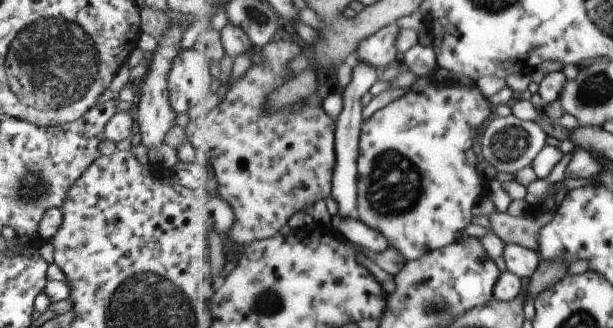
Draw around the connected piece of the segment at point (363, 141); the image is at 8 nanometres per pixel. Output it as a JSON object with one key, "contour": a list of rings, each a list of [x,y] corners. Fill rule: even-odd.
{"contour":[[[440,68],[431,76],[418,78],[405,95],[377,110],[362,125],[358,159],[360,215],[357,218],[385,235],[389,246],[401,251],[407,261],[459,241],[474,217],[475,202],[485,195],[483,190],[487,181],[479,177],[473,139],[486,126],[491,113],[493,104],[481,93],[472,77],[453,75]],[[449,78],[456,82],[446,84]]]}

